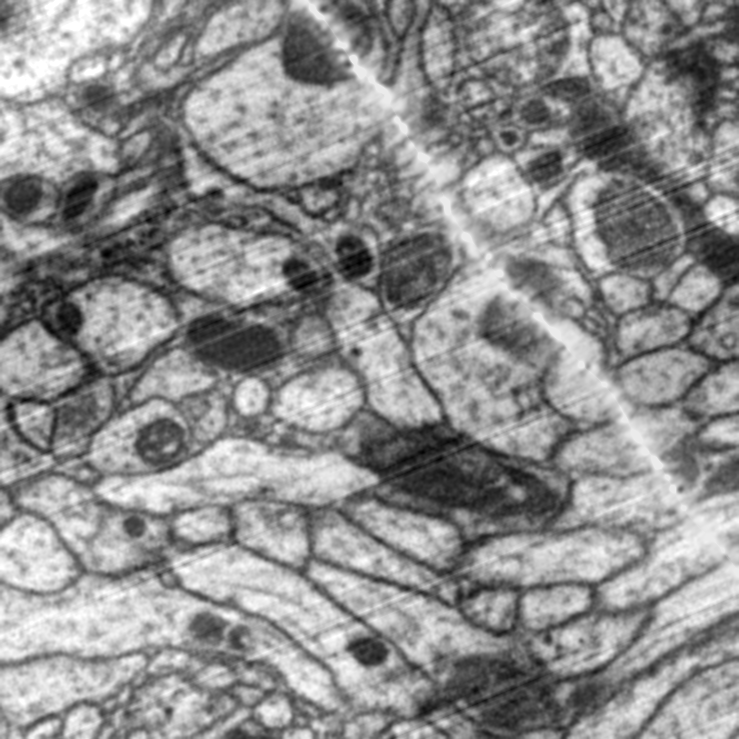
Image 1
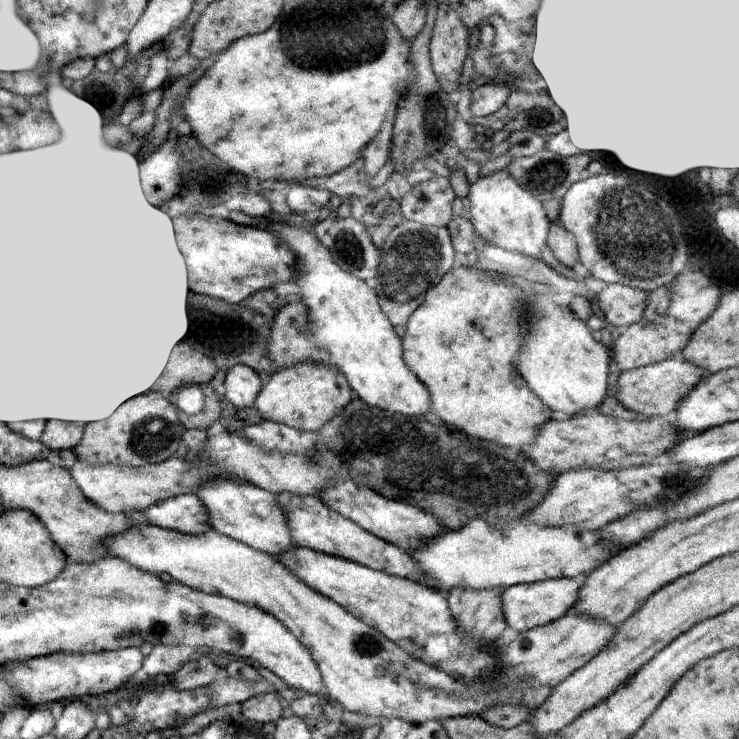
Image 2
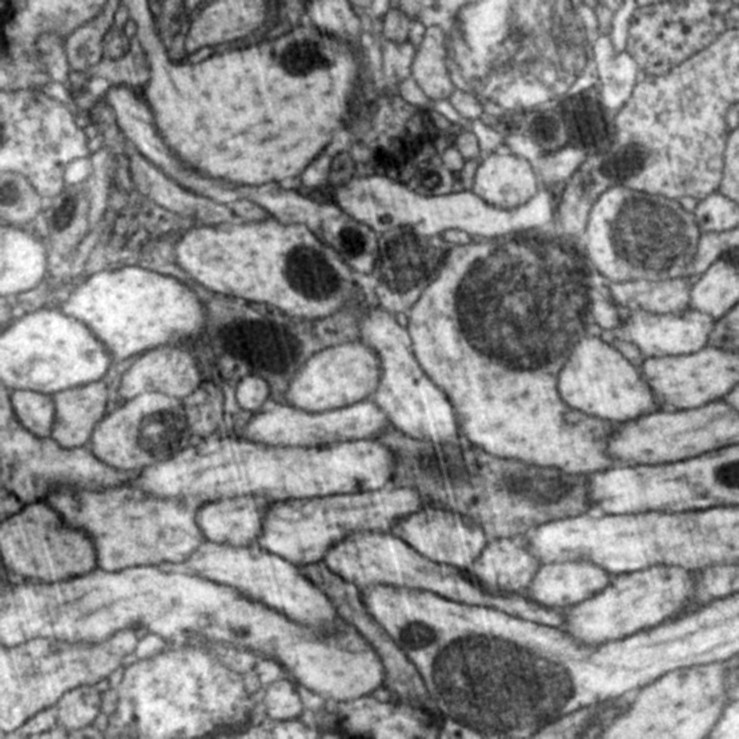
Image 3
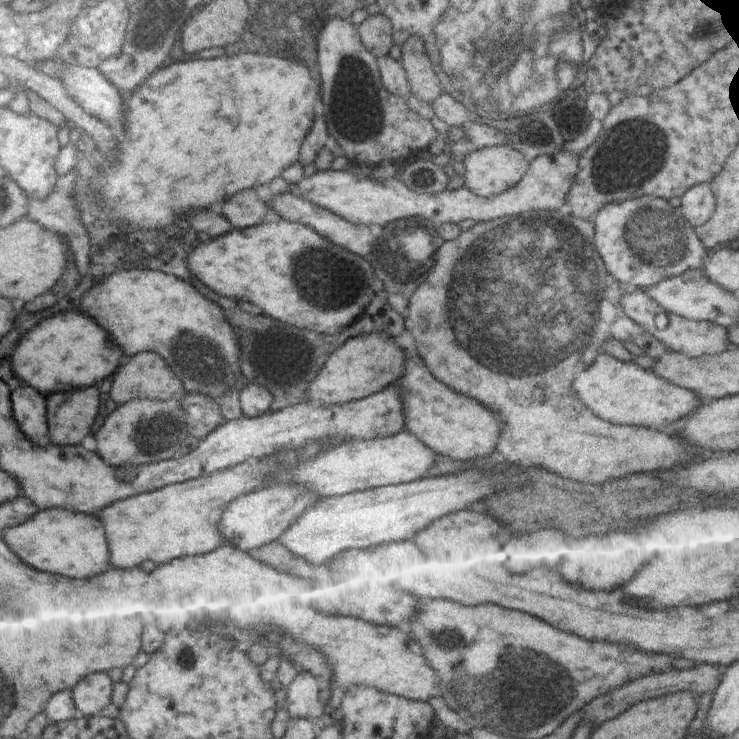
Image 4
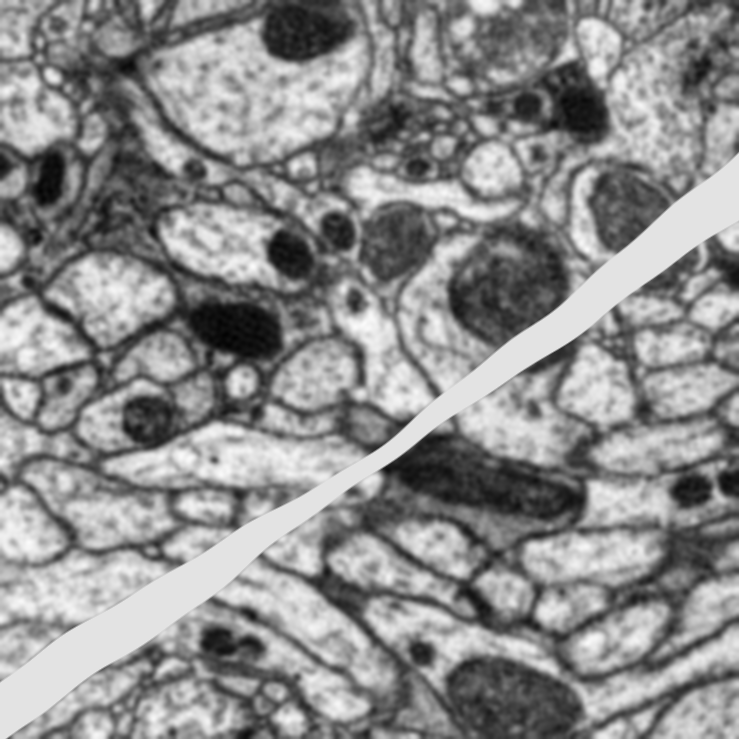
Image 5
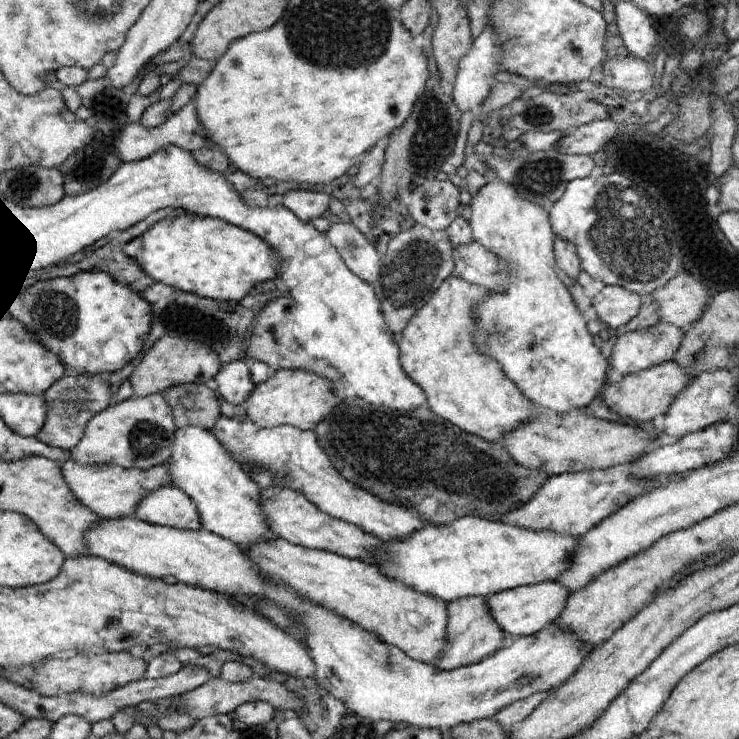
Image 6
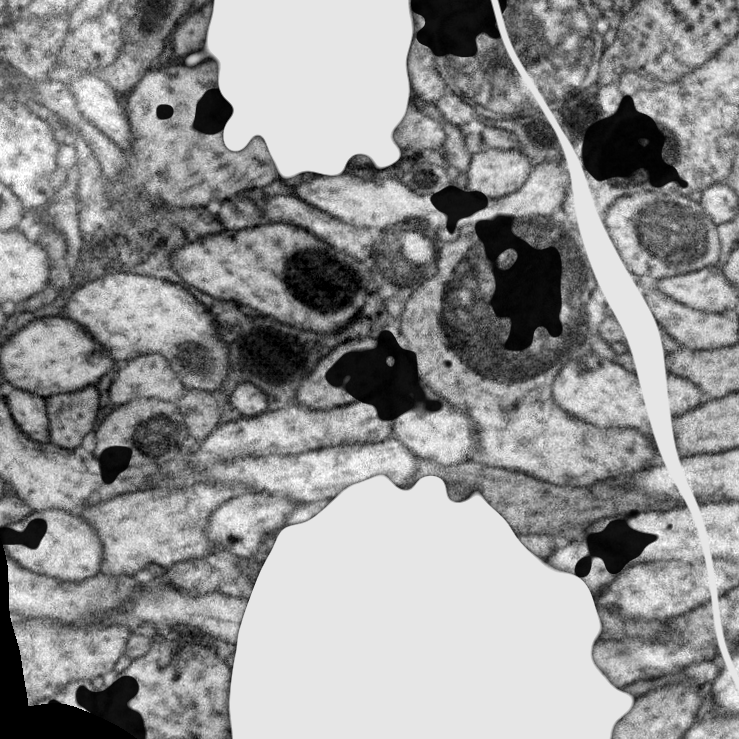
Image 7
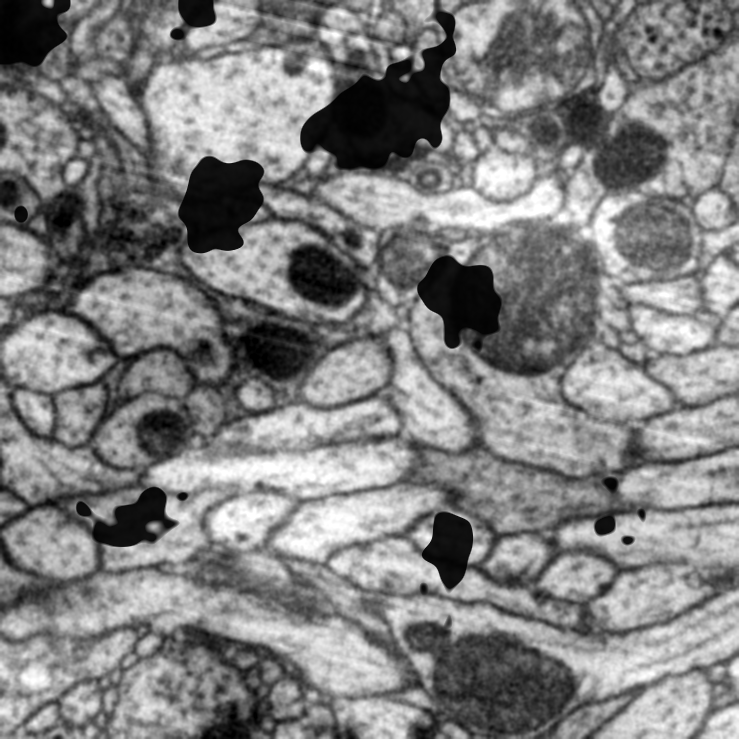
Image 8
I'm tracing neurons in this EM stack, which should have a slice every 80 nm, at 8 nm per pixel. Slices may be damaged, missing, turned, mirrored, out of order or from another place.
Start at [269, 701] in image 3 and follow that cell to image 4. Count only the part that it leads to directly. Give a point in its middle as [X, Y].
[303, 699]

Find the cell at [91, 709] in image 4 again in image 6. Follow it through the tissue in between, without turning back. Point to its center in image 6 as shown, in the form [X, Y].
[69, 733]

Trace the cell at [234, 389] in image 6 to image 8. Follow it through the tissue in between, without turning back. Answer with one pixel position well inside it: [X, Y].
[254, 396]

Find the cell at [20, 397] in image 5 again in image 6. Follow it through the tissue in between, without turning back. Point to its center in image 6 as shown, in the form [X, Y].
[26, 414]

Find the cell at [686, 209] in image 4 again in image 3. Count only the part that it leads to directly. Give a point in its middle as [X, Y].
[716, 214]

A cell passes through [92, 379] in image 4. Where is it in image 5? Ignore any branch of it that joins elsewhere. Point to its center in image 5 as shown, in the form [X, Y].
[26, 339]

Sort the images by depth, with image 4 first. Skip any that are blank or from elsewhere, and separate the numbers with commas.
4, 7, 8, 3, 5, 1, 2, 6

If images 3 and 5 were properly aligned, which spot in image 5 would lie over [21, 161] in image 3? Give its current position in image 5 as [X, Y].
[2, 134]

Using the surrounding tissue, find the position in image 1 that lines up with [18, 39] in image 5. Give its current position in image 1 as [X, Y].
[47, 79]

